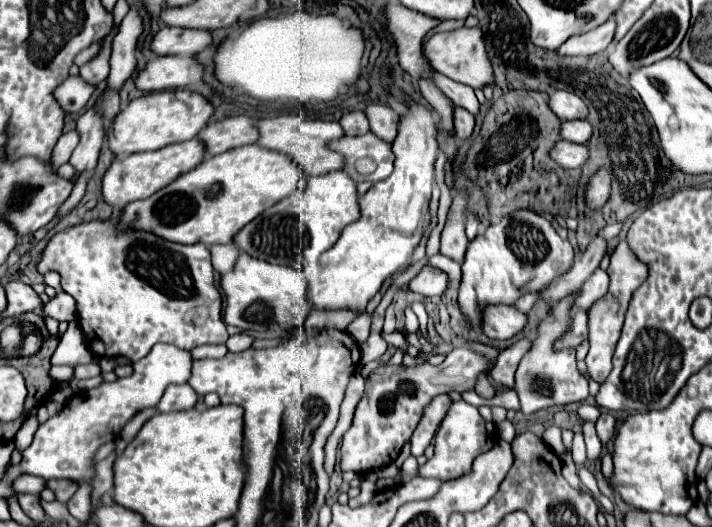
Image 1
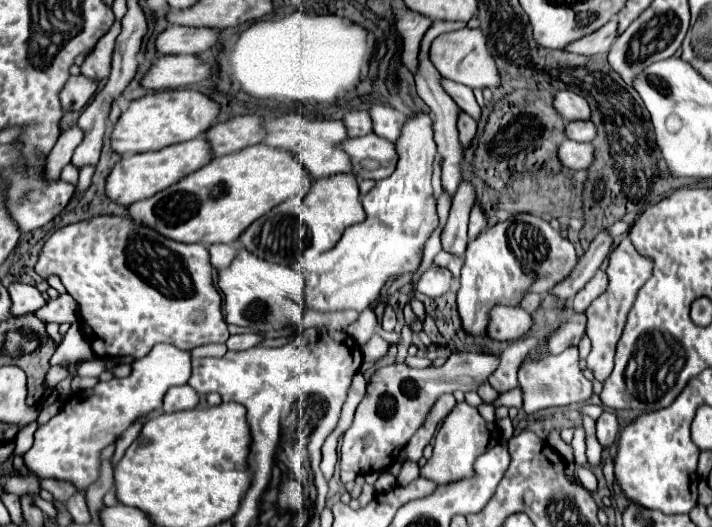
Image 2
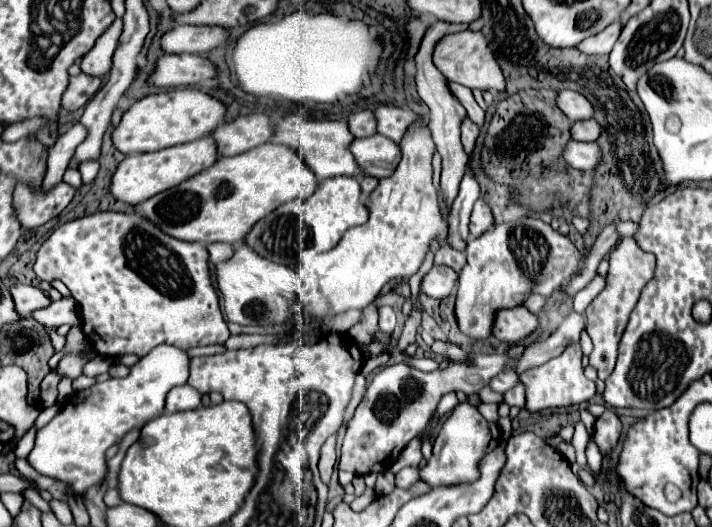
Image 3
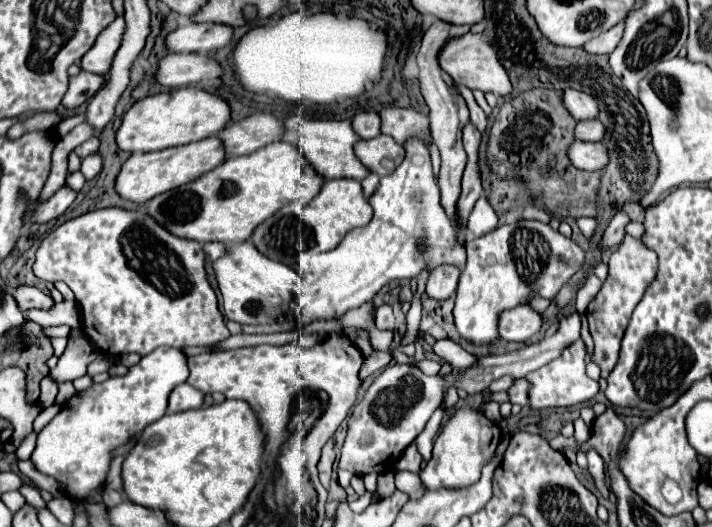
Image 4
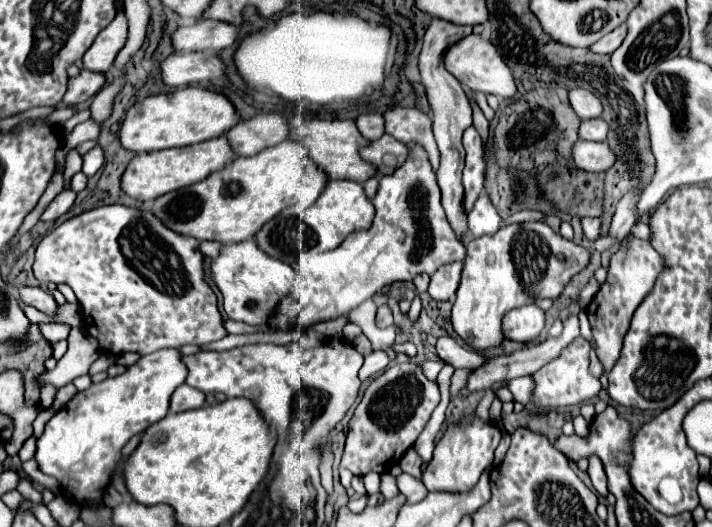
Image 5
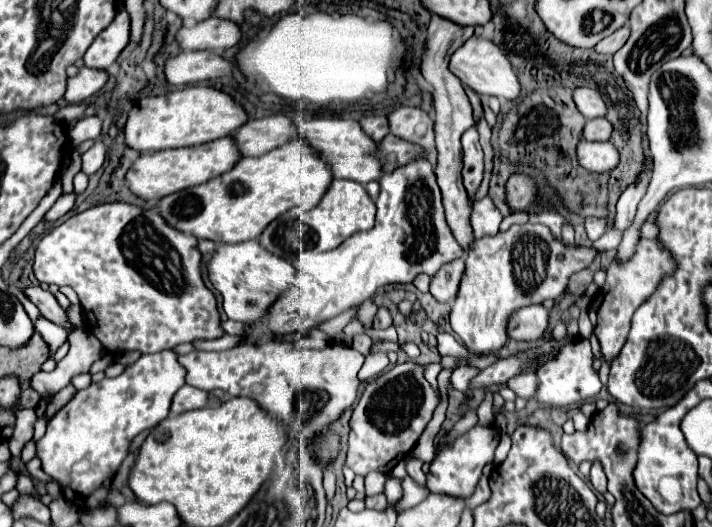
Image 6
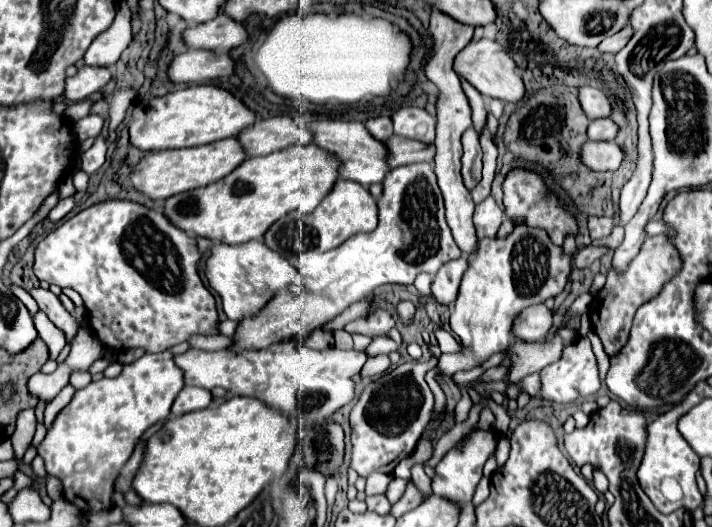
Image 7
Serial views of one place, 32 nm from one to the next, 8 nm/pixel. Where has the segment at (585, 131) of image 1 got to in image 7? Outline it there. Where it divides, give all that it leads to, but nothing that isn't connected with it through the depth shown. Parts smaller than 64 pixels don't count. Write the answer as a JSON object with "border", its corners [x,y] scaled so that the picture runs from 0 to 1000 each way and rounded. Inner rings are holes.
{"border":[[[848,224],[848,228],[831,228],[829,243],[826,243],[826,262],[829,266],[862,266],[871,250],[871,239],[857,228],[857,224]]]}

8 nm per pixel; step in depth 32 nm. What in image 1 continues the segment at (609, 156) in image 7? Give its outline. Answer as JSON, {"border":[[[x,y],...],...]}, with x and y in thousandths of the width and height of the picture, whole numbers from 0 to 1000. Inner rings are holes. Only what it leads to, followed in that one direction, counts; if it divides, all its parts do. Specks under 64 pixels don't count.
{"border":[[[787,266],[787,273],[781,273],[781,281],[775,281],[775,300],[789,319],[817,319],[826,307],[826,288],[829,285],[823,273]]]}

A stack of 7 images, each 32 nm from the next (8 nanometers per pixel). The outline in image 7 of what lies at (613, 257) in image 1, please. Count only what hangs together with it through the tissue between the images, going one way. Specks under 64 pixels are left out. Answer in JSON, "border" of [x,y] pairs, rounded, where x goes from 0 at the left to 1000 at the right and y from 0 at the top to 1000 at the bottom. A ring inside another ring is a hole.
{"border":[[[916,448],[907,452],[907,459],[899,471],[899,482],[888,493],[888,501],[876,520],[860,512],[854,516],[848,546],[834,562],[834,573],[829,581],[829,607],[834,630],[843,638],[854,676],[862,676],[865,664],[871,664],[879,653],[893,588],[904,573],[924,562],[924,554],[933,546],[930,539],[938,539],[955,512],[958,512],[958,490],[955,478],[944,467],[944,459],[933,448]]]}

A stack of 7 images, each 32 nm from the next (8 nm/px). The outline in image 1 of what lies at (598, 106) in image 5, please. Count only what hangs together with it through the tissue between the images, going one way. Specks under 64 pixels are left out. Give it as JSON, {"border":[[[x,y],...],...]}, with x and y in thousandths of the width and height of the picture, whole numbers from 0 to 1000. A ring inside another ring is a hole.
{"border":[[[781,171],[772,182],[772,205],[781,220],[787,220],[787,228],[820,228],[826,220],[826,201],[820,190],[795,171]]]}

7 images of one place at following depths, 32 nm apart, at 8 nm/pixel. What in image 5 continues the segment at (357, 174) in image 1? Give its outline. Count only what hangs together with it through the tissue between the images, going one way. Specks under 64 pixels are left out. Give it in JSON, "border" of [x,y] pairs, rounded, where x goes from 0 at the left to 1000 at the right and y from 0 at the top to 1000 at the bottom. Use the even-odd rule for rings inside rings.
{"border":[[[539,254],[534,266],[525,266],[517,281],[511,281],[508,296],[528,311],[531,330],[545,330],[570,307],[570,300],[576,296],[576,281],[553,258]]]}

